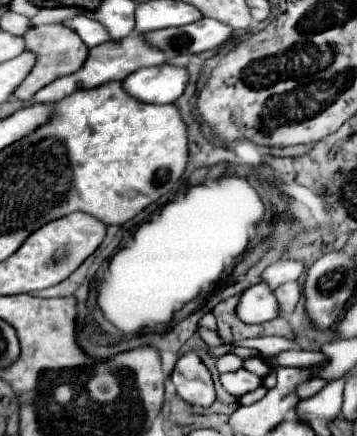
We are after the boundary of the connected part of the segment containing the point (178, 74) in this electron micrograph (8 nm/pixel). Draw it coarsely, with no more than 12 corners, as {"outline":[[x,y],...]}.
{"outline":[[156,65],[124,79],[146,103],[174,103],[186,89],[186,67]]}

